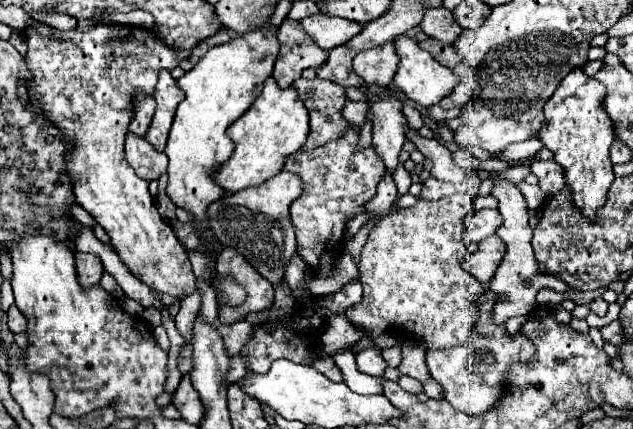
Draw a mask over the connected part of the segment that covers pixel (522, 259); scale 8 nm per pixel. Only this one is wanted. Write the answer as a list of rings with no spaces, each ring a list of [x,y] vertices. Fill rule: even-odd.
[[[490,172],[490,178],[494,180],[494,188],[492,188],[492,196],[498,200],[498,210],[504,218],[504,224],[500,226],[500,230],[496,232],[504,244],[506,244],[506,256],[502,258],[502,264],[498,266],[494,278],[490,280],[488,288],[500,296],[498,304],[494,306],[494,324],[504,324],[508,318],[512,316],[526,316],[534,310],[536,306],[536,292],[540,288],[551,288],[556,292],[564,293],[569,287],[562,280],[553,276],[538,276],[538,268],[536,268],[536,260],[534,260],[534,252],[532,252],[532,228],[528,226],[528,206],[526,200],[522,196],[522,192],[518,190],[518,186],[506,178],[496,176],[494,172]]]

